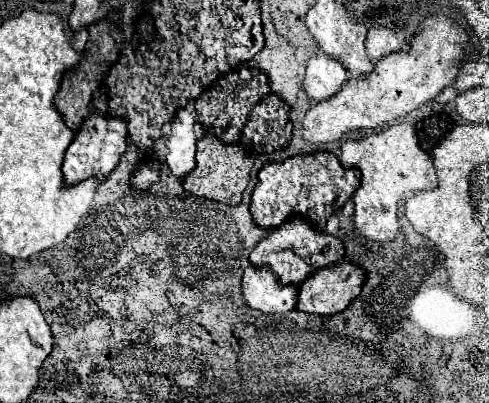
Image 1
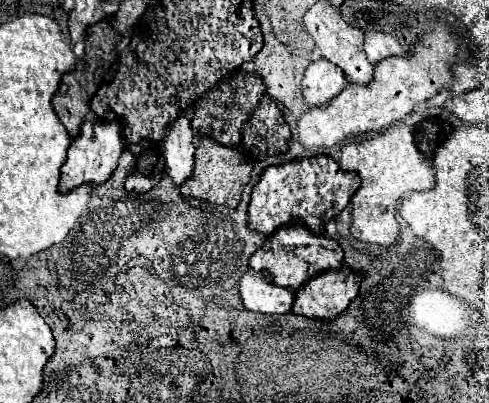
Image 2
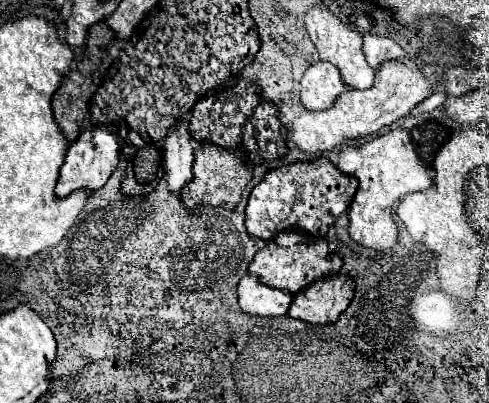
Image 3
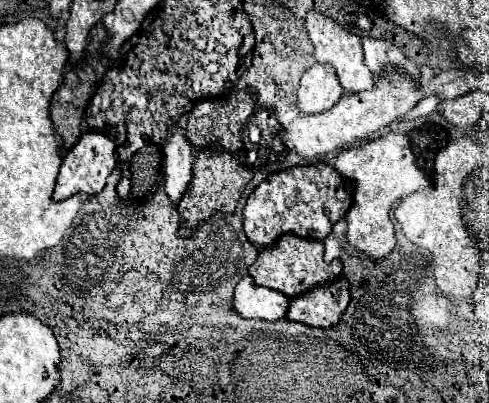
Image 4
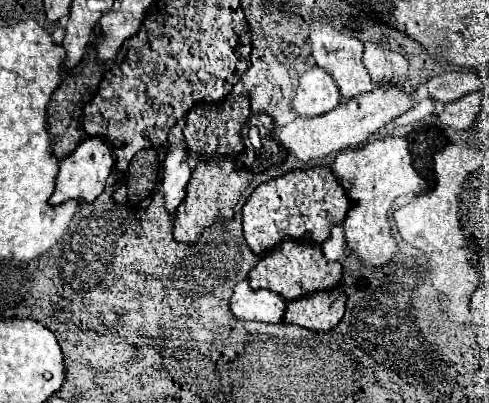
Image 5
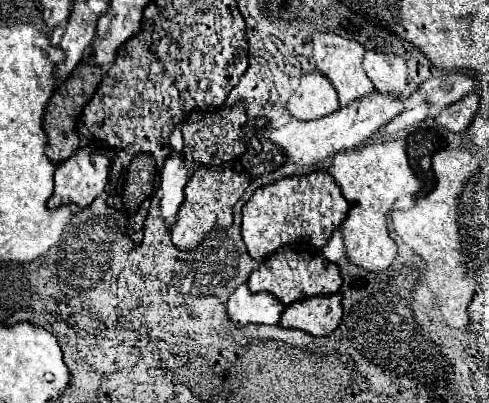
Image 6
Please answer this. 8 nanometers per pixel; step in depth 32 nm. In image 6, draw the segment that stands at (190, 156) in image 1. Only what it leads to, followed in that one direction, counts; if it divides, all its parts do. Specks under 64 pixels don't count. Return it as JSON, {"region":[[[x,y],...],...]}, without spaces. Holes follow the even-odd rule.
{"region":[[[172,154],[160,170],[160,210],[166,228],[176,220],[178,208],[184,200],[184,186],[188,182],[188,168],[180,154]]]}

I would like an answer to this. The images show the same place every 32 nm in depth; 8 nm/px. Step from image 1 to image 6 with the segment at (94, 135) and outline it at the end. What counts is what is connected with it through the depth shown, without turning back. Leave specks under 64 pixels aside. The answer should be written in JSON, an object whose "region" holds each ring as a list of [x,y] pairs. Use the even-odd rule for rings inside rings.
{"region":[[[88,144],[84,148],[80,148],[74,156],[70,156],[68,160],[64,160],[64,164],[60,164],[54,172],[54,194],[48,200],[48,208],[54,210],[58,206],[66,206],[66,204],[74,204],[78,208],[86,208],[92,204],[92,200],[104,192],[106,182],[108,182],[108,154],[100,148],[96,148],[94,144]]]}

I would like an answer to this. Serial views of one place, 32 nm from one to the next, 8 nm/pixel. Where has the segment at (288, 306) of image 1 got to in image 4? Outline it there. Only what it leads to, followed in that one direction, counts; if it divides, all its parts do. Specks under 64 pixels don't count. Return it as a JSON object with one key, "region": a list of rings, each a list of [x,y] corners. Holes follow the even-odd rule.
{"region":[[[244,276],[234,288],[234,312],[242,318],[256,318],[256,320],[280,320],[286,316],[290,298],[284,298],[280,292],[270,288],[254,286],[250,276]]]}

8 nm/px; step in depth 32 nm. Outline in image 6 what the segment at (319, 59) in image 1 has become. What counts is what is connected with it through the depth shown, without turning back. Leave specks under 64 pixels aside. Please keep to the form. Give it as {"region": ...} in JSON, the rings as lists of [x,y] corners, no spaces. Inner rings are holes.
{"region":[[[320,72],[302,76],[298,88],[286,102],[286,110],[296,120],[318,120],[336,112],[336,108],[340,108],[336,90],[328,84],[326,76],[320,76]]]}

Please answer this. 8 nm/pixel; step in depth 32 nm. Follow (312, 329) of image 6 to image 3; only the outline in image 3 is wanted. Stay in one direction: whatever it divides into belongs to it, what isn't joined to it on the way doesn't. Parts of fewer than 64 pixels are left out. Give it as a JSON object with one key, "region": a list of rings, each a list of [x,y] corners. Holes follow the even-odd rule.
{"region":[[[346,272],[328,276],[320,282],[310,284],[304,292],[298,292],[290,304],[288,316],[298,320],[324,326],[340,318],[354,296],[354,282]]]}

